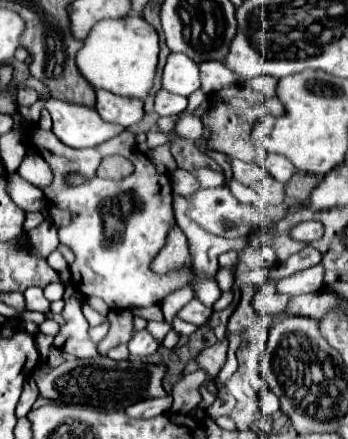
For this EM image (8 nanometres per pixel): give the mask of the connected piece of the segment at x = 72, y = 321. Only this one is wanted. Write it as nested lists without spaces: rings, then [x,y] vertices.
[[[73,295],[71,299],[65,301],[61,317],[63,317],[63,325],[55,337],[55,347],[61,353],[69,353],[79,359],[99,357],[97,343],[89,337],[89,323],[81,313],[79,295]]]

